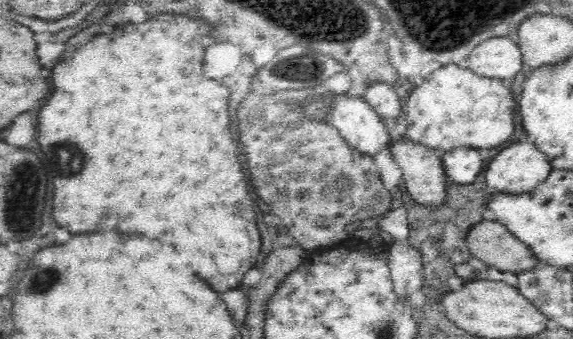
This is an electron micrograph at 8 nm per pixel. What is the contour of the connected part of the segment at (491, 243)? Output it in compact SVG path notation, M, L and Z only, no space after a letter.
M481 220L476 223L469 230L467 245L473 258L499 271L518 274L541 264L535 252L497 220Z

